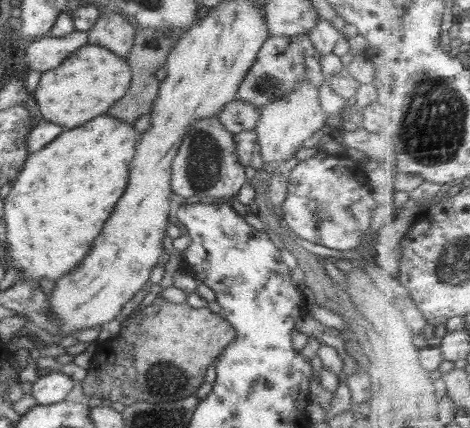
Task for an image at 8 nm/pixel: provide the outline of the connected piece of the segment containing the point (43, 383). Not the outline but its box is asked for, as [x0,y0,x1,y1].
[30,369,74,405]

